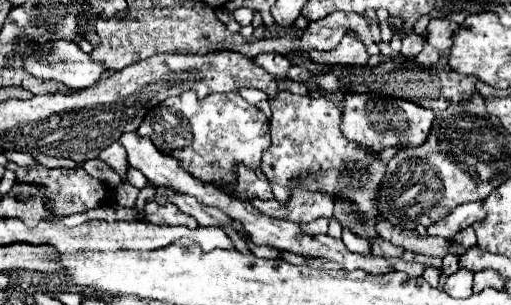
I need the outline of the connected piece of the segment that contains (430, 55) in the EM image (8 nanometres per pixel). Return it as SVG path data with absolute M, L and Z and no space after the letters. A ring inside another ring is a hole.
M423 34L423 42L425 42L423 50L421 50L417 56L413 56L413 58L405 58L405 62L411 60L411 62L417 62L417 64L421 64L421 66L431 68L431 66L435 66L435 64L439 62L439 50L427 42L427 34Z

